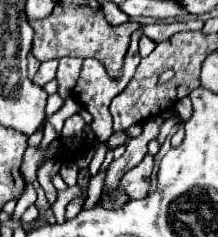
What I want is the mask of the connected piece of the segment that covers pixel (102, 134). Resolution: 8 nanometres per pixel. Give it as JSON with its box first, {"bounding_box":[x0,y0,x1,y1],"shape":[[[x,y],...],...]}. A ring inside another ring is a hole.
{"bounding_box":[74,30,142,142],"shape":[[[138,30],[132,34],[130,48],[128,48],[128,52],[126,52],[126,56],[124,56],[124,72],[122,72],[120,80],[112,80],[112,78],[104,72],[104,64],[100,64],[100,60],[92,60],[92,58],[86,58],[86,60],[84,60],[84,66],[82,66],[78,84],[76,84],[76,88],[74,88],[74,96],[76,96],[76,98],[80,100],[80,104],[92,114],[94,120],[92,120],[90,128],[92,128],[92,132],[96,134],[96,138],[100,142],[107,142],[110,138],[110,134],[112,134],[112,114],[110,114],[109,110],[110,102],[112,102],[112,98],[114,98],[116,94],[120,94],[120,92],[126,88],[126,84],[128,84],[130,78],[134,76],[134,70],[136,70],[136,66],[138,66],[138,62],[140,62],[140,54],[138,54],[138,40],[140,40],[140,36],[142,36],[142,32],[138,32]]]}

